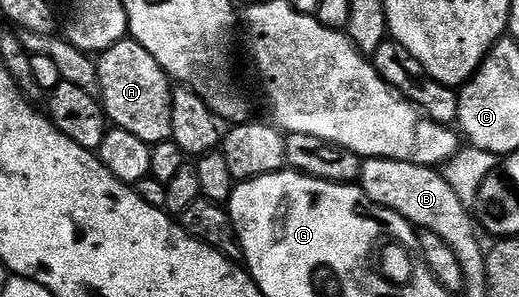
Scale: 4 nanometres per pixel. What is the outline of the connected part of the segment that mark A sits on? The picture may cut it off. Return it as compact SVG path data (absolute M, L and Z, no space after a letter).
M126 38L96 57L101 107L105 109L108 123L115 128L143 138L155 145L171 137L171 98L173 88L165 71L147 54L139 41Z

